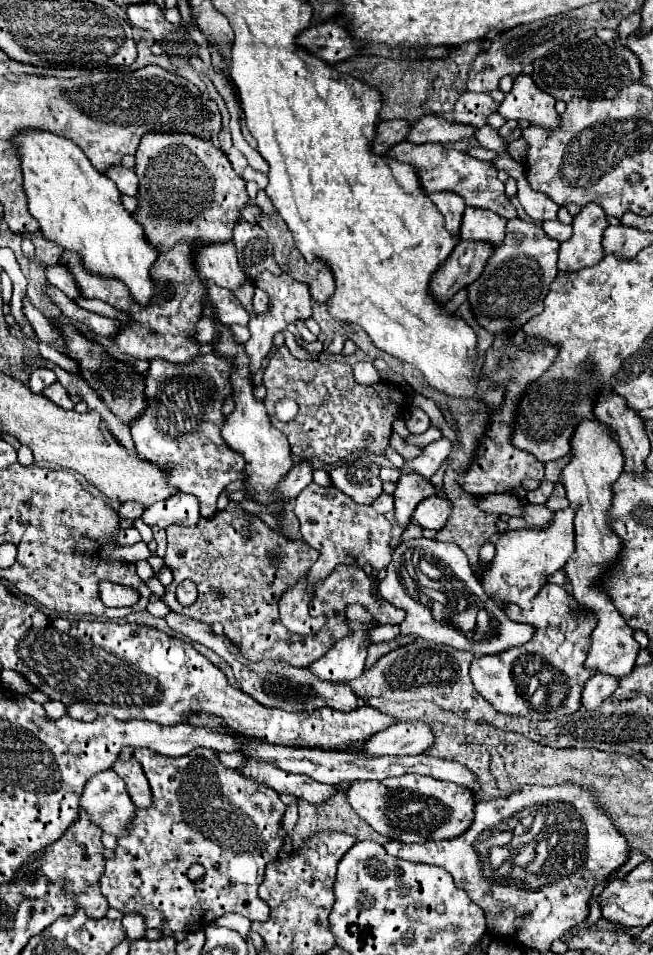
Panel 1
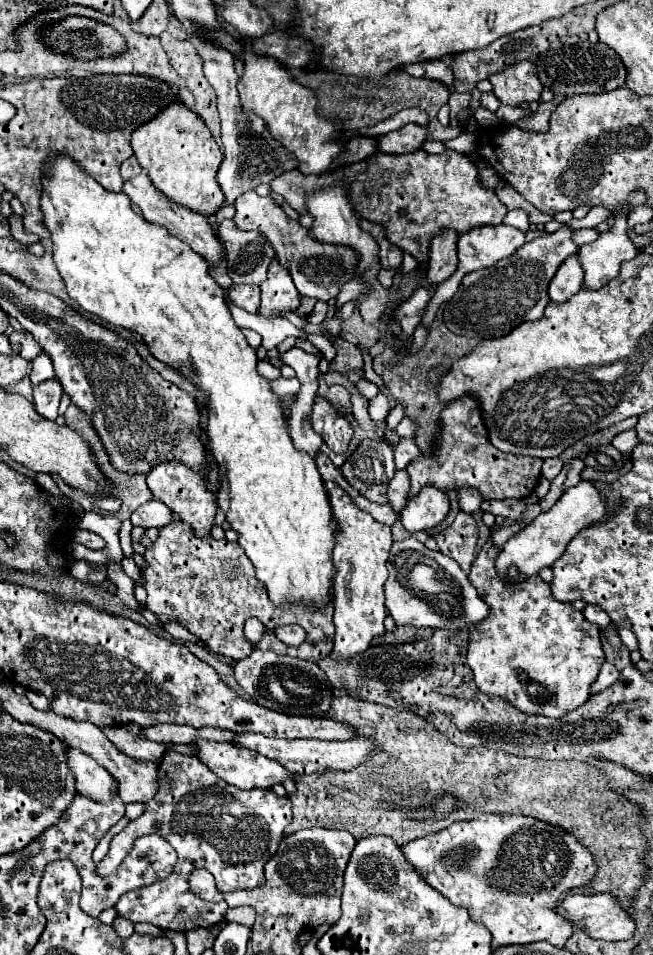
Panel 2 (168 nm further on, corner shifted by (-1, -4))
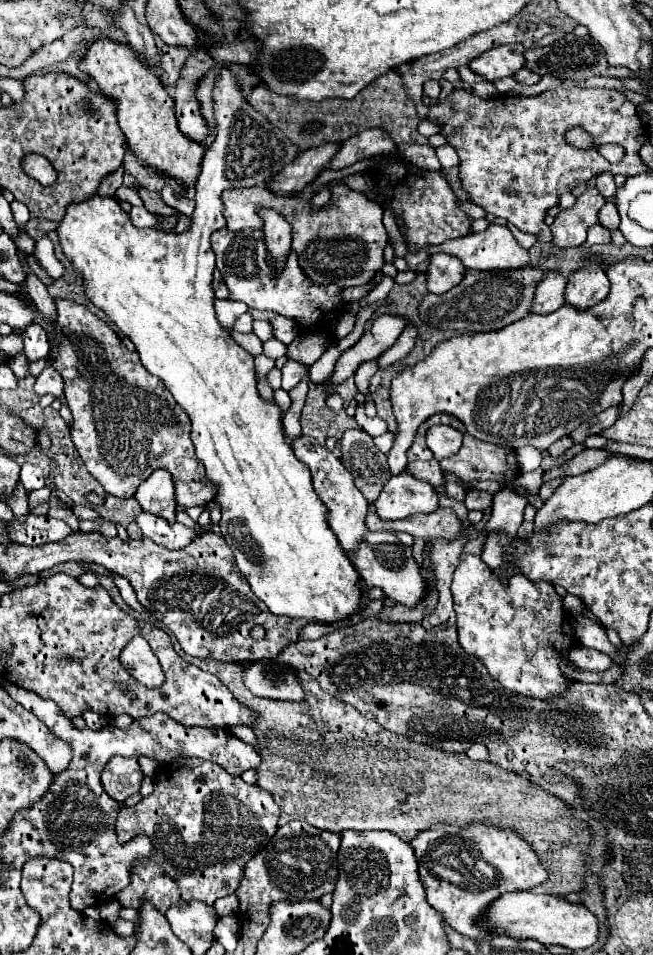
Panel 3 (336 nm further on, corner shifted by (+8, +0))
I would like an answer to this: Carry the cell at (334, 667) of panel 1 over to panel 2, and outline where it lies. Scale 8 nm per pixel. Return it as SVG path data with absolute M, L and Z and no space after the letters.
M335 481L325 483L333 507L333 515L339 521L339 537L333 553L333 563L337 567L335 575L335 647L331 657L345 659L355 657L367 651L373 637L385 631L383 621L387 617L383 583L387 579L385 561L389 555L389 547L393 543L391 529L379 521L375 521L367 511L359 509L351 495L343 491Z

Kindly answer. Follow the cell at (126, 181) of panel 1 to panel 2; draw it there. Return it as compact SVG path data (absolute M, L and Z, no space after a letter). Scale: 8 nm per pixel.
M139 173L137 177L125 181L125 183L123 183L123 193L131 199L131 203L137 203L137 205L141 207L143 217L145 217L147 221L157 223L157 225L165 227L167 231L171 231L171 235L175 235L177 239L181 239L183 243L187 243L193 251L197 251L199 255L203 255L211 265L215 265L215 263L221 261L221 257L223 257L223 247L221 247L217 235L213 233L209 221L207 221L203 215L199 215L199 213L195 213L195 211L189 211L187 207L183 207L183 205L171 201L167 195L161 195L159 189L155 189L155 185L151 183L151 179L149 179L147 173Z

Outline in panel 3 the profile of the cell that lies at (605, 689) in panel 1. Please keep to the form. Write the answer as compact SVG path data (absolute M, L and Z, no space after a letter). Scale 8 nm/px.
M576 645L570 651L570 661L586 671L606 671L612 665L612 659L596 649L588 649L584 645Z

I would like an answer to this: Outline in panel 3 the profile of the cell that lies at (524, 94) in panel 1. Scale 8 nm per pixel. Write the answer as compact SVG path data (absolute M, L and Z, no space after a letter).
M520 43L494 47L470 63L470 69L490 83L504 77L514 77L524 67L526 67L526 57L524 57L524 47Z

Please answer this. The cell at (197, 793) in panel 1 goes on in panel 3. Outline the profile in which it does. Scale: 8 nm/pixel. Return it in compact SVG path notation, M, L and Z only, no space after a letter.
M178 757L160 765L154 773L152 795L140 799L134 807L120 809L116 819L118 843L144 833L156 849L154 861L140 863L130 885L118 891L116 899L122 907L134 909L148 901L162 915L172 905L190 901L214 905L216 899L236 891L246 863L274 837L278 817L280 809L266 789L228 775L216 763Z

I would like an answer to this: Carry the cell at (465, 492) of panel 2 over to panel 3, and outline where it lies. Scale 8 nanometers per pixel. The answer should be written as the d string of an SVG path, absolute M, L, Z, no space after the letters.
M436 459L410 463L410 465L406 465L406 473L414 475L416 479L424 479L424 481L428 481L434 489L442 489L442 487L446 485L446 479L444 479L442 469L440 469L440 465L438 465Z

